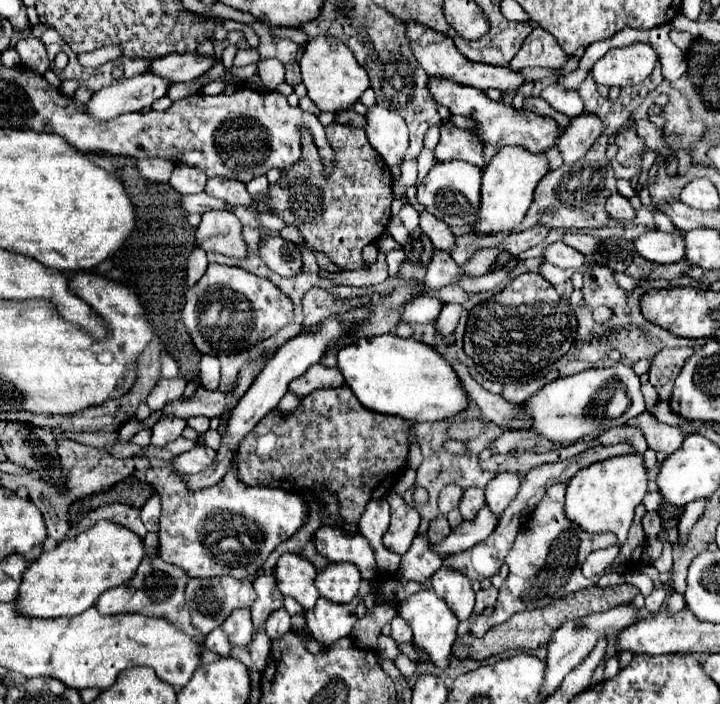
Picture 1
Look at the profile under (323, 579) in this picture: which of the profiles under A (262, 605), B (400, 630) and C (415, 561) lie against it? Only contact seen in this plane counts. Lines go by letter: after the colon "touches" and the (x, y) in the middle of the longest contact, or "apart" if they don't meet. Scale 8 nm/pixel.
A: apart
B: apart
C: apart

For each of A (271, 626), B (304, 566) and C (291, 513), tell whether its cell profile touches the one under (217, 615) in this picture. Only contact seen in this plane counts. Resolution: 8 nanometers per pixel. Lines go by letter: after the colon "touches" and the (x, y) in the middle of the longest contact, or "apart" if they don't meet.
A: apart
B: apart
C: touches (221, 575)

